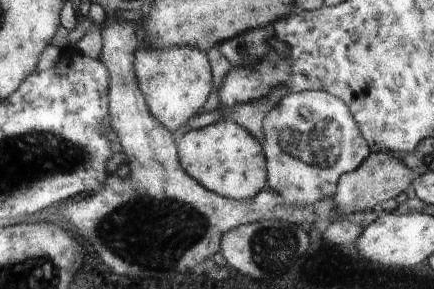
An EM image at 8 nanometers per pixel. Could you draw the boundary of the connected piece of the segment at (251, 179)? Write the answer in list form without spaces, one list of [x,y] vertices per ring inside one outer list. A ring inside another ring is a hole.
[[[221,120],[202,129],[190,130],[178,139],[185,170],[209,190],[228,199],[247,201],[267,188],[268,164],[263,144],[237,123]]]

